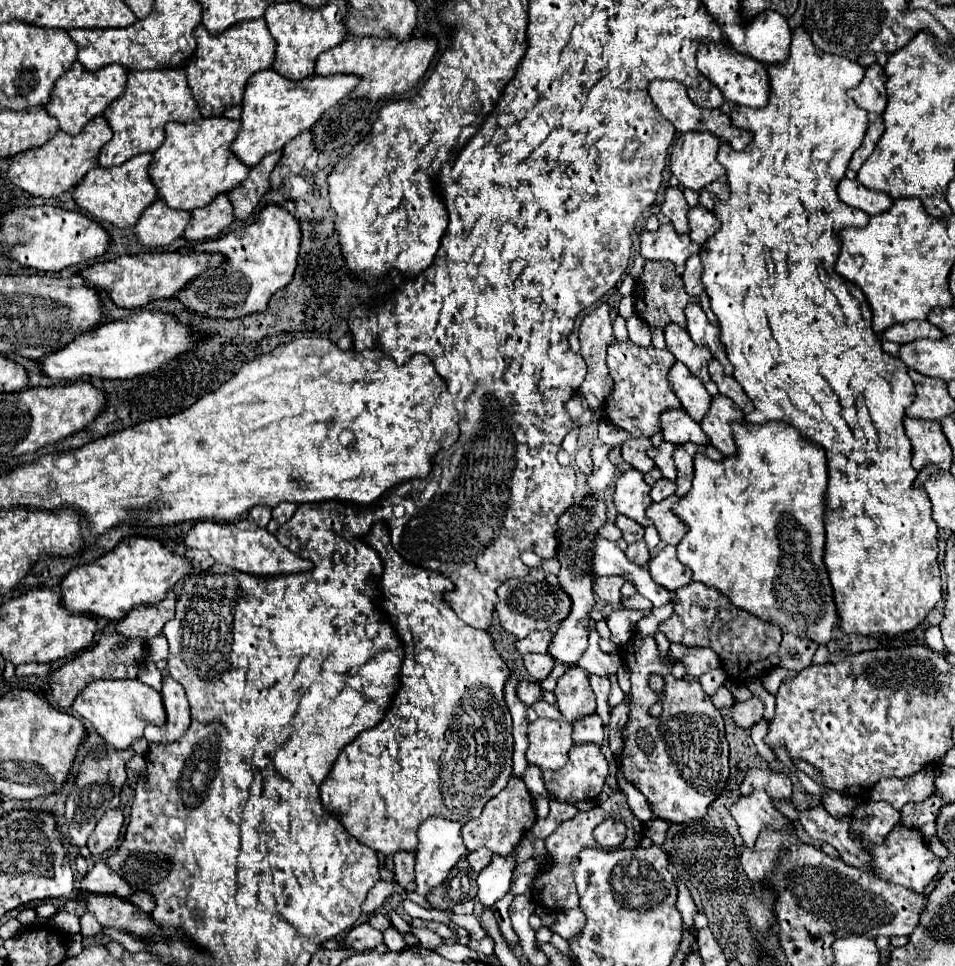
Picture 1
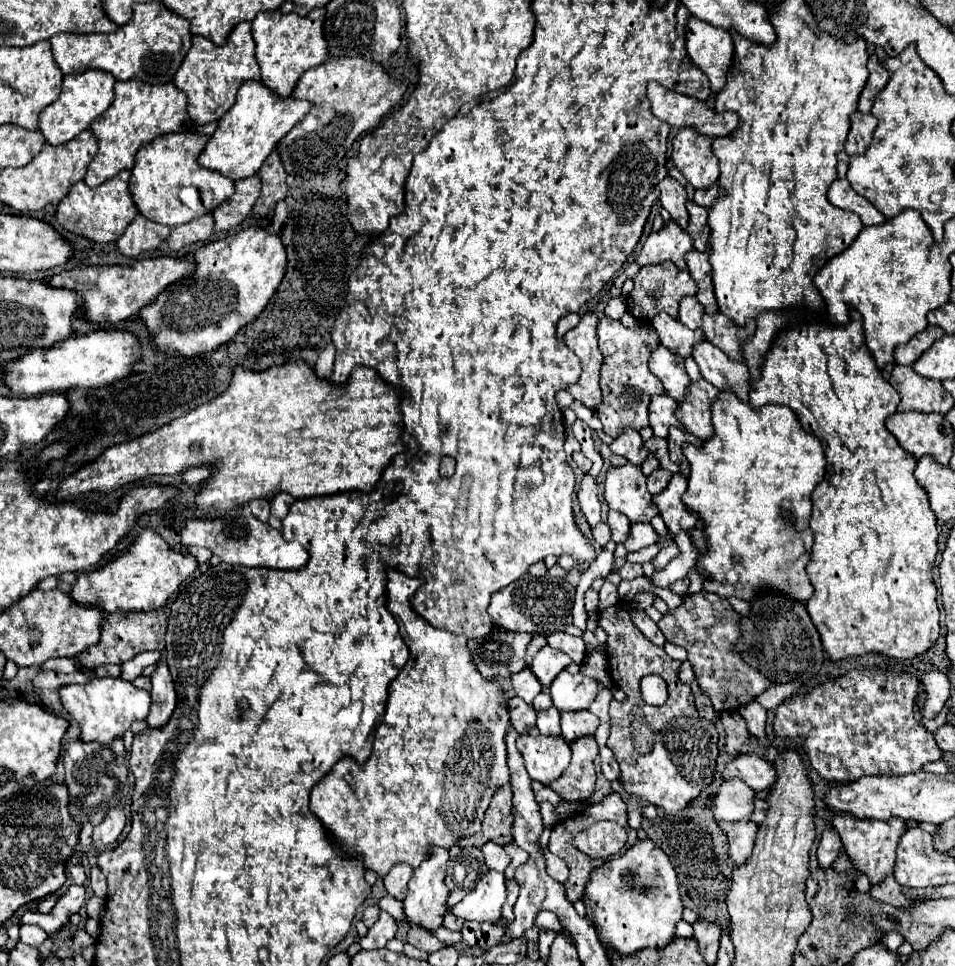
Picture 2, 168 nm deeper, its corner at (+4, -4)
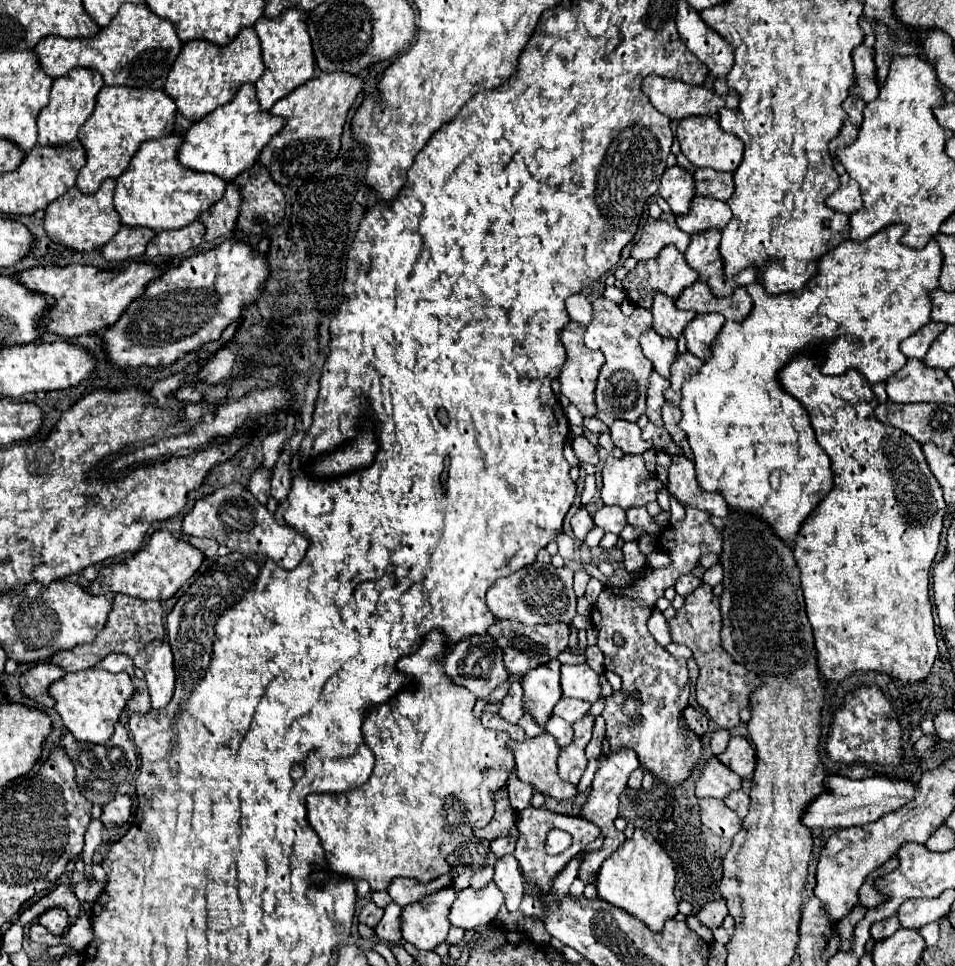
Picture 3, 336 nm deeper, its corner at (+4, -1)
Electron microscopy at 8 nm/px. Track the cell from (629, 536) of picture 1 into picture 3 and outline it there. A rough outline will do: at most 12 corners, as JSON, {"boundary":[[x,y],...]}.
{"boundary":[[601,505],[593,523],[619,535],[627,525],[621,507]]}

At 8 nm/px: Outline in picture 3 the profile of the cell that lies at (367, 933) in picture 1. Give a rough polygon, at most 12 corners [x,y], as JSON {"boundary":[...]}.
{"boundary":[[385,907],[375,927],[377,939],[387,945],[401,943],[401,907]]}

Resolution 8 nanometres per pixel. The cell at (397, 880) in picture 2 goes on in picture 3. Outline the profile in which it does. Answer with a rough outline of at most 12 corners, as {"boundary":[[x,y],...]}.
{"boundary":[[455,871],[425,883],[399,877],[389,895],[401,907],[453,885]]}

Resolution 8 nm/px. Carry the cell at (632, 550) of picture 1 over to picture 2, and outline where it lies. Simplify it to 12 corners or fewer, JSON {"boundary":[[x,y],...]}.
{"boundary":[[631,524],[627,552],[639,552],[657,542],[651,524]]}

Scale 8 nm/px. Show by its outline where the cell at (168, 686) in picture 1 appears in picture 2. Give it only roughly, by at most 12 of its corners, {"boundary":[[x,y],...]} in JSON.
{"boundary":[[165,662],[151,674],[153,706],[147,726],[163,728],[177,704]]}

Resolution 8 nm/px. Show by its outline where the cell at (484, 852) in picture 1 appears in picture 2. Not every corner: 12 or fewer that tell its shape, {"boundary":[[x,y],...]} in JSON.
{"boundary":[[483,844],[487,868],[507,868],[509,856],[503,846]]}

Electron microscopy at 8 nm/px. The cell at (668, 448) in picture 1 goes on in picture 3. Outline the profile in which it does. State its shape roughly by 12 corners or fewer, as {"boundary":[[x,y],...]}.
{"boundary":[[647,423],[643,437],[653,441],[655,451],[681,453],[665,427]]}

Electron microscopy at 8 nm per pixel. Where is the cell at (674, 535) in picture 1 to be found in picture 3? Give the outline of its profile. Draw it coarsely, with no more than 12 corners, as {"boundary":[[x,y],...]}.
{"boundary":[[673,455],[669,495],[681,505],[729,513],[721,491],[703,491],[693,461]]}

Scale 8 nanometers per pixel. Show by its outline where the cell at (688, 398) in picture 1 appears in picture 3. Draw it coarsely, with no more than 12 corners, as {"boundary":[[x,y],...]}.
{"boundary":[[653,329],[641,335],[643,355],[661,377],[669,377],[677,341]]}

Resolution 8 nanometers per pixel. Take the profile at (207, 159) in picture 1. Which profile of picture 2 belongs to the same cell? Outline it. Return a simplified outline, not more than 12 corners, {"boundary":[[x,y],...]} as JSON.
{"boundary":[[161,134],[137,152],[141,216],[181,226],[235,182],[197,160],[207,134]]}

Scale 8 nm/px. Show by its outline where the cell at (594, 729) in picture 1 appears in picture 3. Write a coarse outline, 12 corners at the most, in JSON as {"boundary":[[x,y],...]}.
{"boundary":[[559,699],[553,713],[575,723],[585,717],[591,709],[591,703],[569,699]]}

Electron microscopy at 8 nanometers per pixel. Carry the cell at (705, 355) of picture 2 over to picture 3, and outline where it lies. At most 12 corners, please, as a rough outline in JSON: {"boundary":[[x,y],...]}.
{"boundary":[[695,315],[683,331],[687,349],[701,359],[725,317]]}

